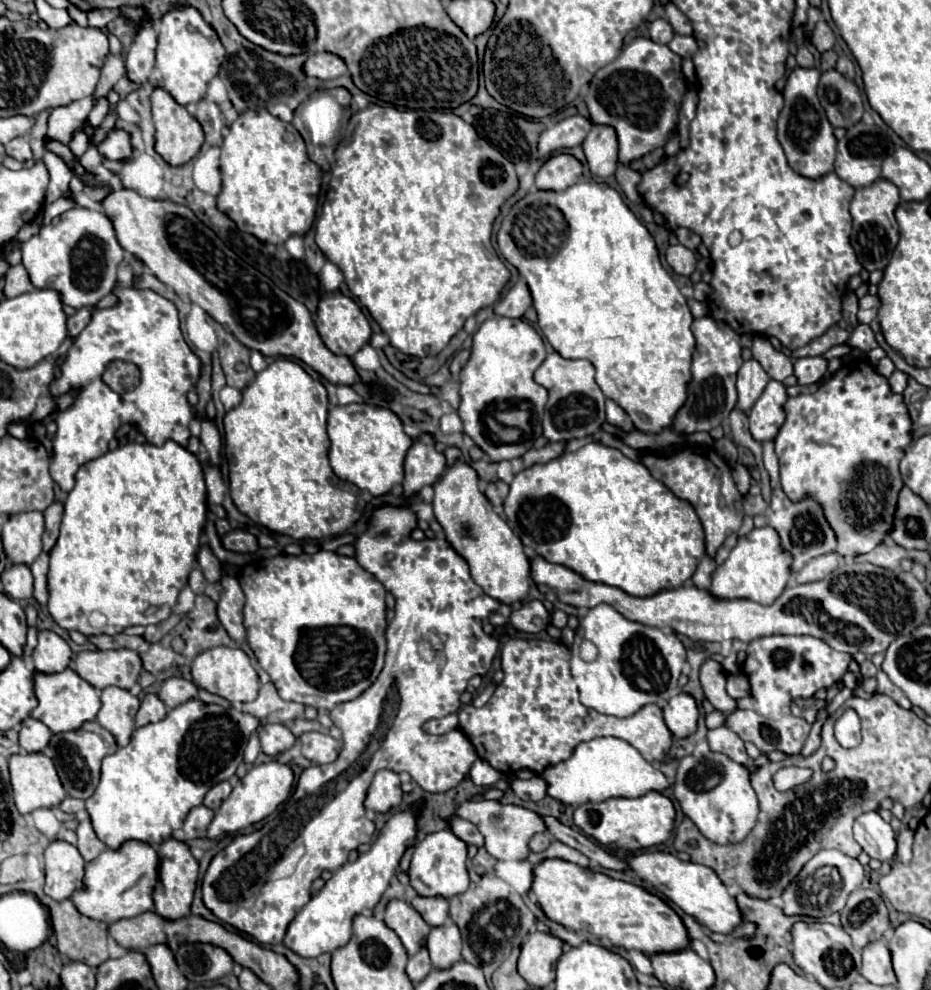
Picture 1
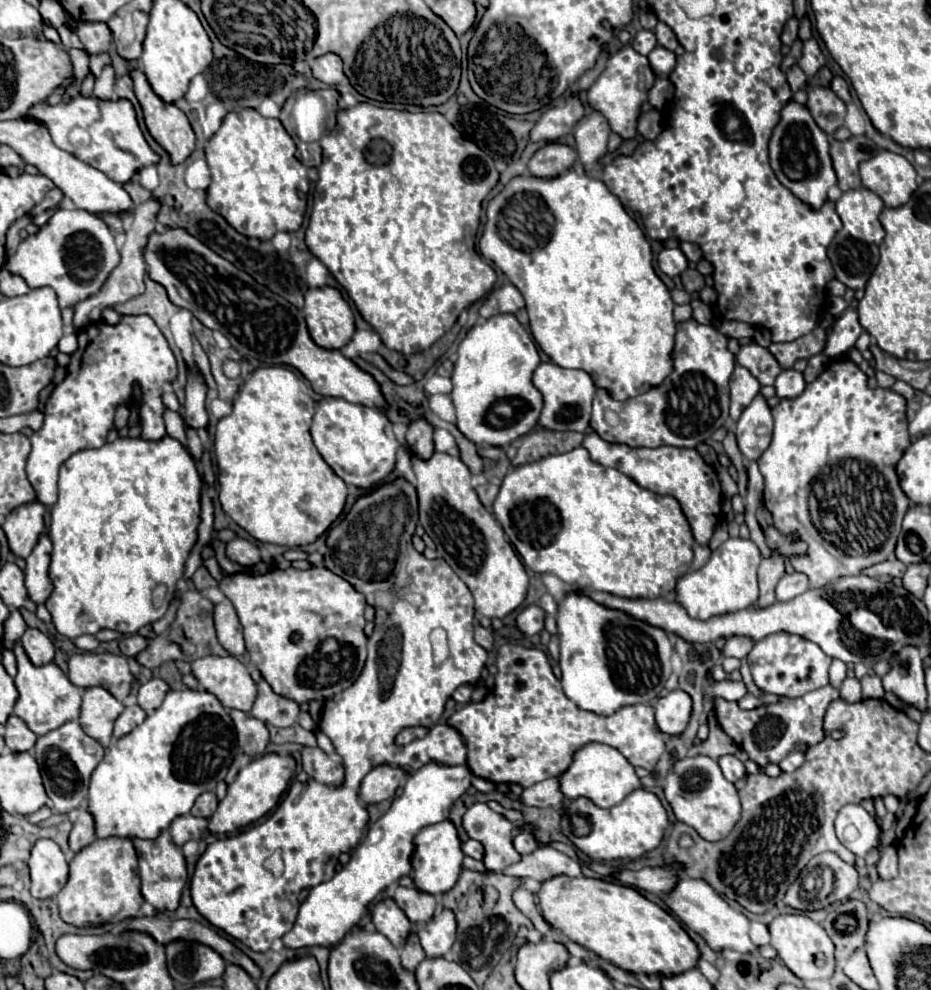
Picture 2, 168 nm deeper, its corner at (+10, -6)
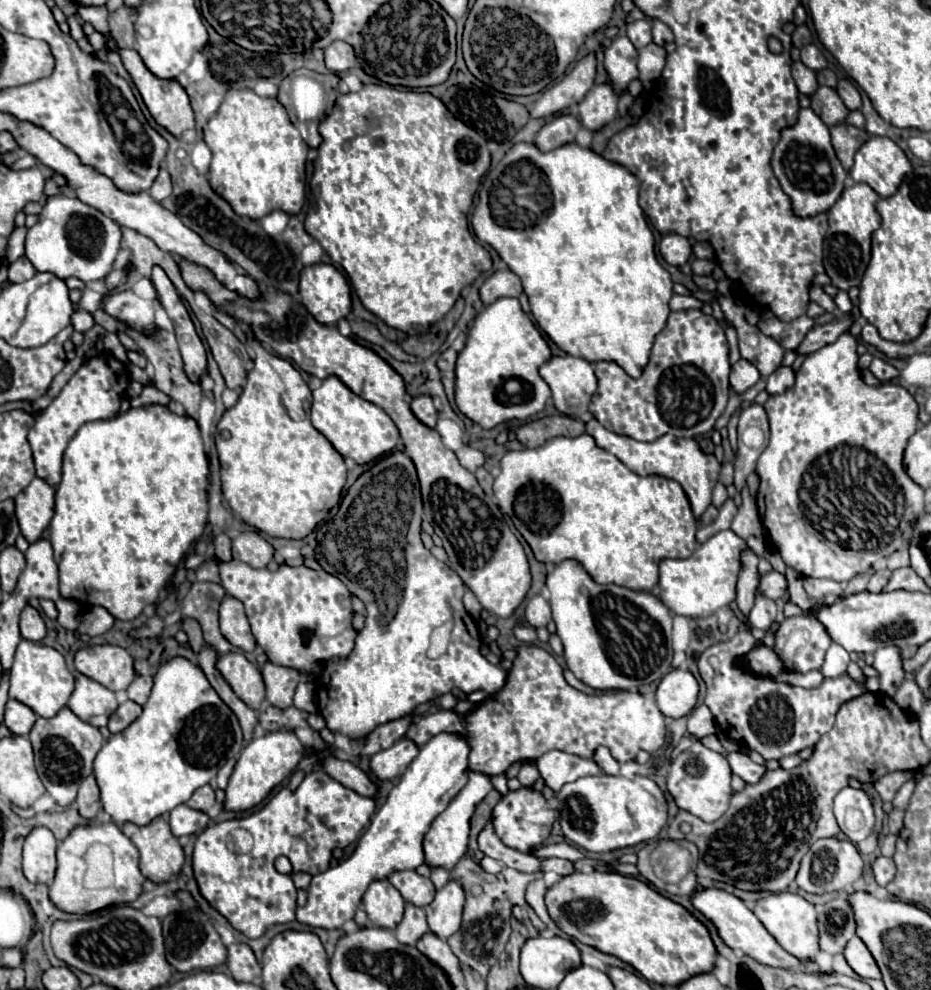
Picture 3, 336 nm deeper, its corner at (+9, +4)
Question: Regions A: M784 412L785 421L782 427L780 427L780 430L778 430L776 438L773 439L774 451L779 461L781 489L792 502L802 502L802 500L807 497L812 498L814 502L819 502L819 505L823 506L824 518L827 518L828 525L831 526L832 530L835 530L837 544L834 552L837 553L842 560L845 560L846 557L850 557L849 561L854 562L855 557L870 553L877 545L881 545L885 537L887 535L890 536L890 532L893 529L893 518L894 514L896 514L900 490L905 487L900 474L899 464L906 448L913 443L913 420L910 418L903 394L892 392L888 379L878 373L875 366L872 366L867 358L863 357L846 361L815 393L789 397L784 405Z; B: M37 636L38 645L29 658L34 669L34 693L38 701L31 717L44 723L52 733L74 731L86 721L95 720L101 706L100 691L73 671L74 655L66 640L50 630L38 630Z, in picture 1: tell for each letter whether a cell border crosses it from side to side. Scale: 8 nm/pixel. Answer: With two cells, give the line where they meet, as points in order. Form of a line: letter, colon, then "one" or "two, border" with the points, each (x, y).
A: one
B: two, border (71, 665), (58, 672), (34, 671)

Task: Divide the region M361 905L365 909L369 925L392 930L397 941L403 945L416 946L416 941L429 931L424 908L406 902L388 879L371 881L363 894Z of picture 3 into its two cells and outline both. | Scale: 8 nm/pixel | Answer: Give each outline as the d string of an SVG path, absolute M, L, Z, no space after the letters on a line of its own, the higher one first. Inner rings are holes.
M388 879L371 881L362 897L362 908L371 926L394 930L401 922L406 901Z
M406 902L403 918L393 932L399 943L416 946L416 941L429 931L424 908Z

